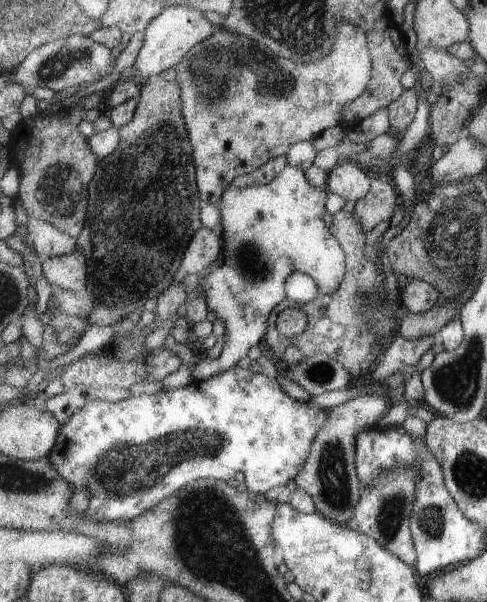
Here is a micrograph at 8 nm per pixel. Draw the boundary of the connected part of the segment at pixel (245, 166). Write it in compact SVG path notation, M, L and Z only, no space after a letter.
M346 22L339 26L339 34L335 39L331 52L328 55L324 55L319 62L311 64L278 58L270 48L260 43L257 44L254 40L244 35L237 34L236 32L230 33L230 31L223 27L219 27L214 32L214 35L211 35L208 39L192 47L189 54L175 67L175 79L181 85L182 111L185 115L186 123L189 125L190 139L194 148L194 166L197 167L197 184L199 185L203 203L218 203L230 186L230 183L238 175L246 175L246 173L252 173L252 171L260 169L260 165L268 163L270 158L276 157L277 155L284 155L286 157L286 150L291 145L298 142L313 141L327 129L342 124L341 115L344 113L345 107L355 99L358 99L366 91L371 78L375 76L373 56L371 55L370 47L371 45L365 31L357 28L354 24L348 24Z

